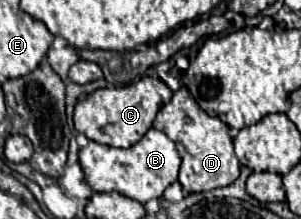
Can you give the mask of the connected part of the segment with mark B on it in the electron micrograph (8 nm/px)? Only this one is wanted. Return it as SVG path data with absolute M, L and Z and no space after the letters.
M149 129L145 137L129 149L115 149L89 141L89 145L79 151L79 163L85 173L85 181L93 191L117 191L129 199L147 203L149 199L159 199L163 191L177 181L181 157L175 149L175 143L171 143L163 131Z

